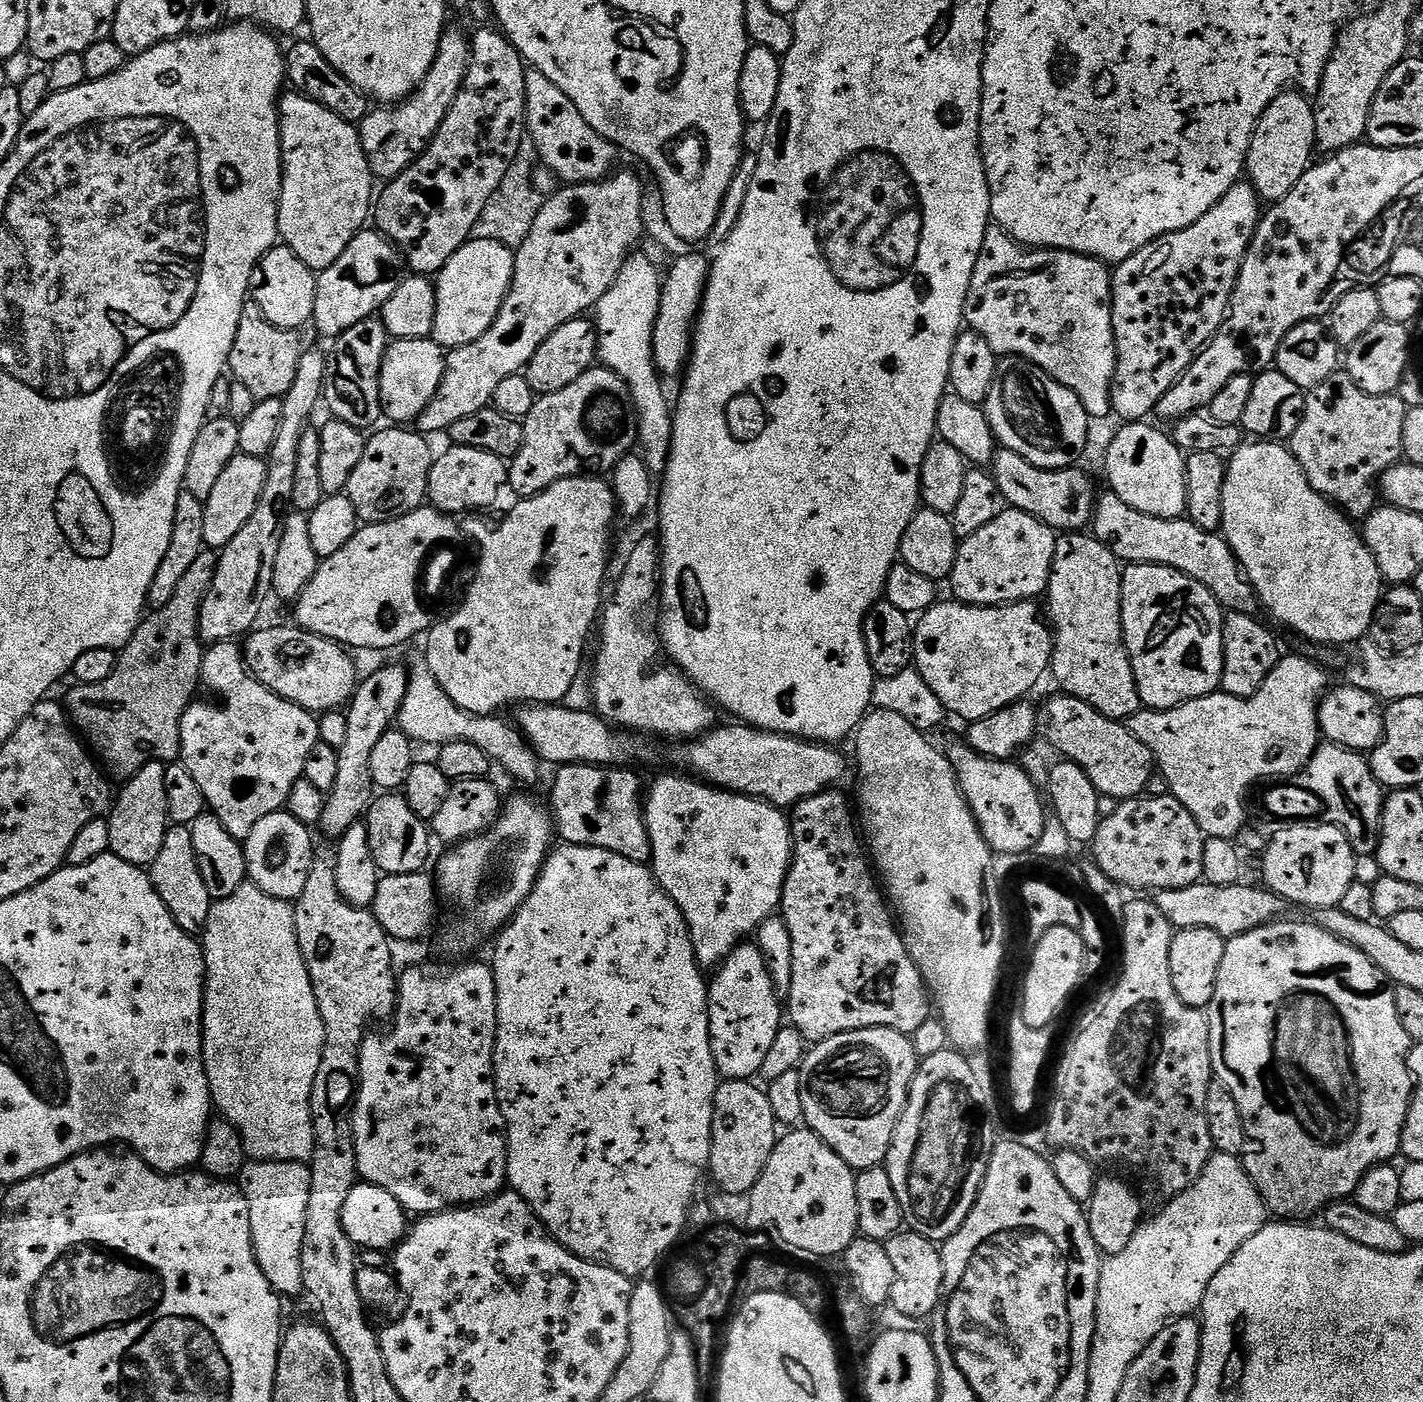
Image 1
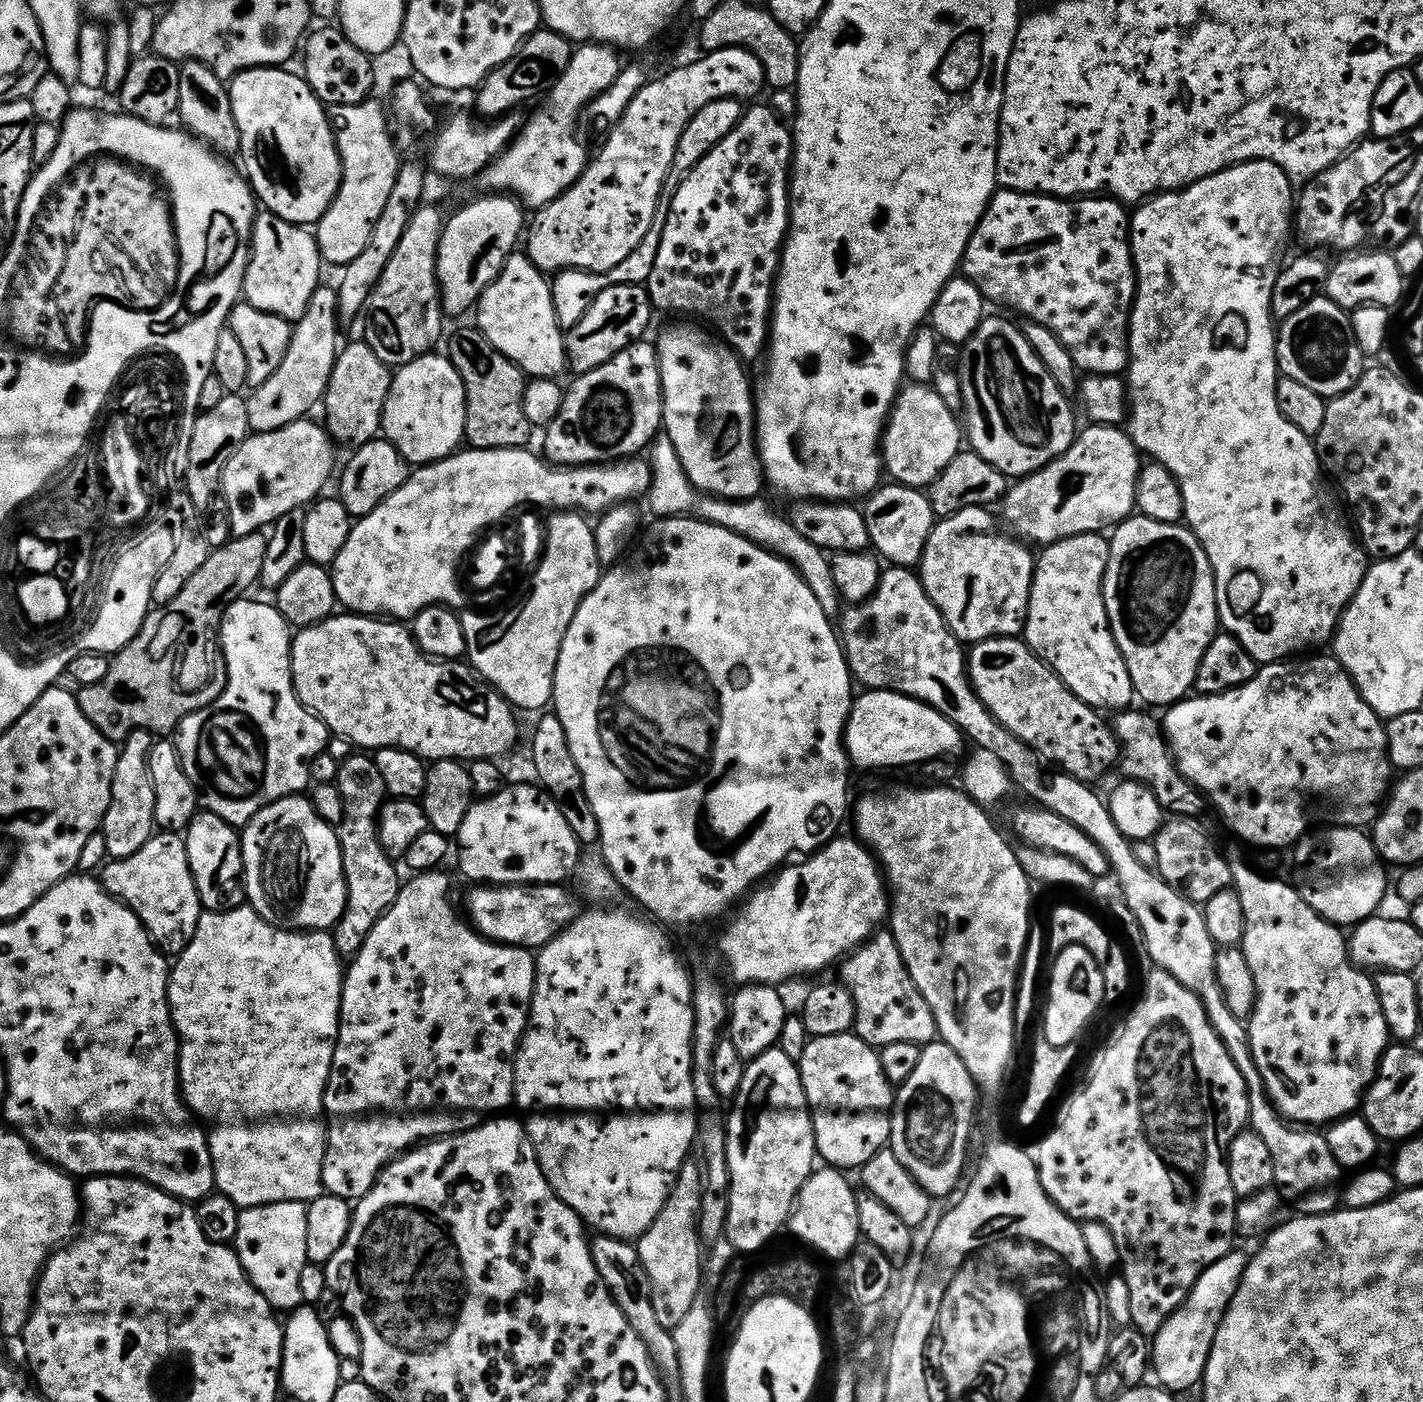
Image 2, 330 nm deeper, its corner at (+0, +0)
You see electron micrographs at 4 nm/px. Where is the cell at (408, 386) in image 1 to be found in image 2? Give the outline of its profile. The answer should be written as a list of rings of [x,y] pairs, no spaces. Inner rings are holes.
[[[436,355],[420,356],[414,362],[395,369],[390,394],[384,407],[383,439],[390,441],[398,450],[398,454],[402,454],[402,458],[412,466],[437,464],[439,460],[445,460],[447,456],[453,455],[466,440],[468,403],[464,383],[447,355]]]

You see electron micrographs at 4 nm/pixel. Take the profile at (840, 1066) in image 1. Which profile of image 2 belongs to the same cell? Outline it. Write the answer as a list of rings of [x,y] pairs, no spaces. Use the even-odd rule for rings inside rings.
[[[843,1032],[837,1036],[813,1036],[808,1041],[806,1050],[802,1054],[802,1058],[798,1061],[801,1084],[805,1088],[806,1098],[811,1108],[814,1138],[816,1139],[816,1154],[817,1157],[825,1165],[839,1168],[841,1170],[859,1170],[864,1167],[866,1162],[870,1162],[870,1158],[874,1158],[874,1154],[878,1154],[883,1148],[889,1147],[892,1138],[892,1114],[891,1111],[894,1107],[894,1086],[886,1078],[886,1074],[882,1070],[882,1062],[880,1061],[879,1051],[871,1048],[866,1042],[862,1042],[860,1037],[852,1032]]]

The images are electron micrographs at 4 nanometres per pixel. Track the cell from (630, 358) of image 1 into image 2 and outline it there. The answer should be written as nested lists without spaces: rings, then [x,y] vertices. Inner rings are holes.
[[[666,434],[657,435],[651,445],[650,463],[652,465],[652,485],[648,487],[646,503],[652,507],[653,517],[667,518],[670,516],[691,517],[709,520],[711,524],[722,526],[739,536],[745,536],[750,542],[762,546],[767,552],[774,552],[784,560],[794,565],[800,571],[800,577],[814,590],[818,602],[822,602],[822,610],[829,618],[841,615],[842,601],[840,592],[834,586],[834,570],[829,557],[823,548],[814,546],[810,538],[802,538],[798,530],[792,525],[791,519],[779,516],[764,498],[755,500],[721,500],[703,495],[692,485],[690,478],[686,478],[686,470],[682,470],[682,462],[678,450],[674,450],[674,442]]]

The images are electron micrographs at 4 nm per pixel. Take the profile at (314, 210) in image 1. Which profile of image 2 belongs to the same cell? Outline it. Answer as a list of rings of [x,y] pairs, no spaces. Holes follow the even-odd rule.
[[[284,66],[246,68],[230,82],[228,93],[234,106],[234,122],[240,135],[239,159],[244,159],[243,175],[252,186],[259,203],[291,224],[315,226],[330,210],[344,179],[336,134],[332,130],[329,109],[310,90],[303,75],[287,72]]]

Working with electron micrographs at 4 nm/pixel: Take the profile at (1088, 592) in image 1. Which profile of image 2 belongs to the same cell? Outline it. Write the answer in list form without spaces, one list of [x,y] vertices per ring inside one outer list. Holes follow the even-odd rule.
[[[1087,532],[1049,544],[1041,551],[1044,553],[1039,553],[1022,639],[1032,653],[1040,657],[1079,700],[1097,710],[1128,710],[1133,707],[1132,700],[1137,699],[1137,694],[1132,685],[1130,670],[1122,658],[1122,650],[1116,645],[1104,601],[1108,546],[1109,541],[1103,535]]]

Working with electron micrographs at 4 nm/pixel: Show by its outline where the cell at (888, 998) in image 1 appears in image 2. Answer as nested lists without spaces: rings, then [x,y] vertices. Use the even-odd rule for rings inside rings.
[[[881,930],[869,938],[867,944],[860,945],[839,965],[839,983],[850,990],[856,1007],[855,1035],[862,1042],[877,1050],[886,1046],[894,1046],[894,1042],[914,1042],[921,1046],[931,1044],[937,1039],[938,1029],[936,1019],[926,1002],[922,998],[922,990],[914,986],[914,978],[910,978],[910,970],[906,962],[902,962],[902,950],[898,950],[898,942],[893,938],[891,931]]]

